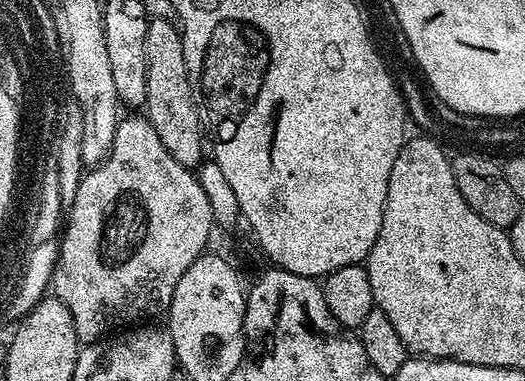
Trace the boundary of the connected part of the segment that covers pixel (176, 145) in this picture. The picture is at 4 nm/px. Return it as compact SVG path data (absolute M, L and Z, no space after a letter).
M152 18L147 23L146 100L143 109L154 132L158 132L158 140L166 144L166 152L170 152L170 156L174 156L174 160L178 160L178 164L187 170L195 171L204 154L206 158L206 134L200 124L200 113L196 111L190 76L186 72L181 33L168 18Z

